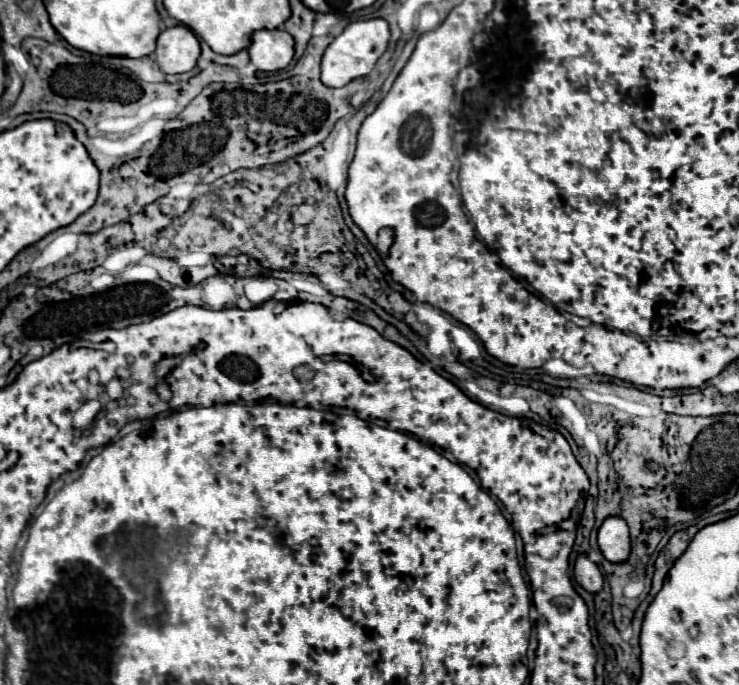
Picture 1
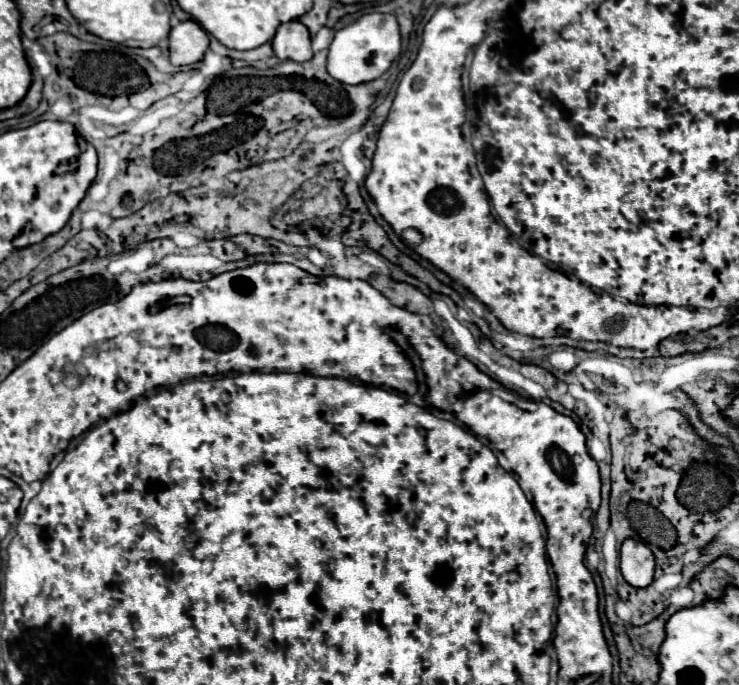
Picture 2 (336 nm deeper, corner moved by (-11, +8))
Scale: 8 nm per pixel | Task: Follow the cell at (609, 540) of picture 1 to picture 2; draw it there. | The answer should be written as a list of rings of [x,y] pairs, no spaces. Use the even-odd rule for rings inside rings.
[[[628,537],[620,547],[620,571],[632,587],[646,587],[654,577],[654,555],[648,545]]]

